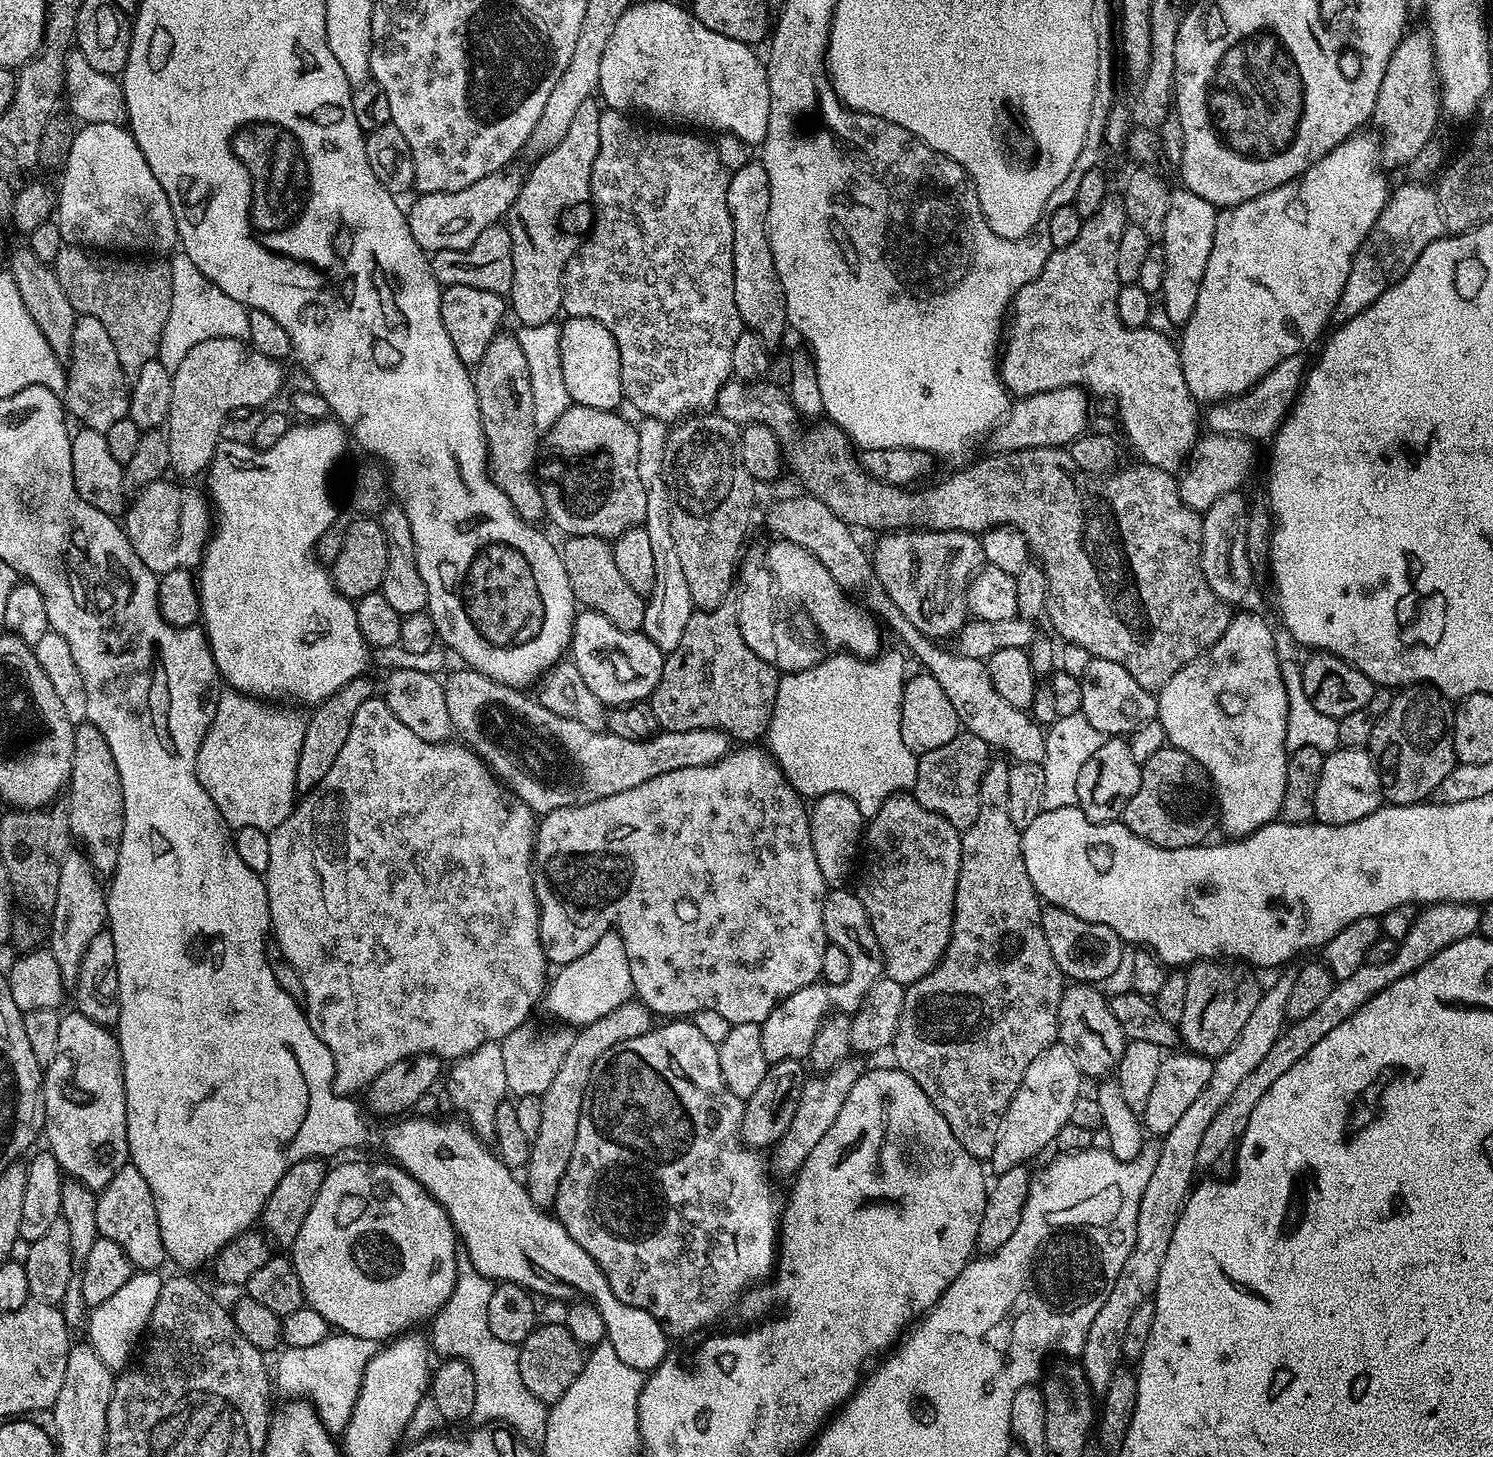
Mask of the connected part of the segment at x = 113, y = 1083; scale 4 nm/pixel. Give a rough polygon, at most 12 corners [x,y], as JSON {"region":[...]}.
{"region":[[61,1015],[47,1151],[85,1188],[129,1163],[120,1042]]}

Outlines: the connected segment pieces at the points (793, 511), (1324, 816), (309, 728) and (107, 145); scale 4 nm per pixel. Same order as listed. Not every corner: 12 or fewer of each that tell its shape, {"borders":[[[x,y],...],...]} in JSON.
{"borders":[[[799,494],[767,526],[814,554],[845,590],[873,581],[851,525]],[[1371,752],[1327,753],[1315,819],[1358,822],[1385,803]],[[351,680],[311,709],[298,754],[296,791],[307,794],[334,766],[354,714],[373,699]],[[124,124],[83,125],[62,166],[65,245],[177,247],[174,210]]]}

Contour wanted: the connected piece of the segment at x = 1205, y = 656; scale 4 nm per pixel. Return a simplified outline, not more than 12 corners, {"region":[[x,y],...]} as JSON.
{"region":[[1237,611],[1156,696],[1232,838],[1279,817],[1288,706]]}

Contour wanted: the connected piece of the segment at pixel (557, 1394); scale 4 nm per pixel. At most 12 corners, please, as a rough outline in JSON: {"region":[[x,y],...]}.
{"region":[[541,1323],[515,1357],[522,1386],[556,1404],[584,1368],[563,1323]]}

